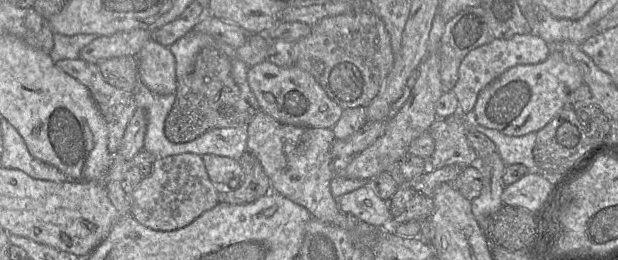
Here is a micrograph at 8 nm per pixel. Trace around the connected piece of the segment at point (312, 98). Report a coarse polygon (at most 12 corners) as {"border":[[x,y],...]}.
{"border":[[265,60],[247,81],[280,123],[331,129],[342,107],[310,73]]}

